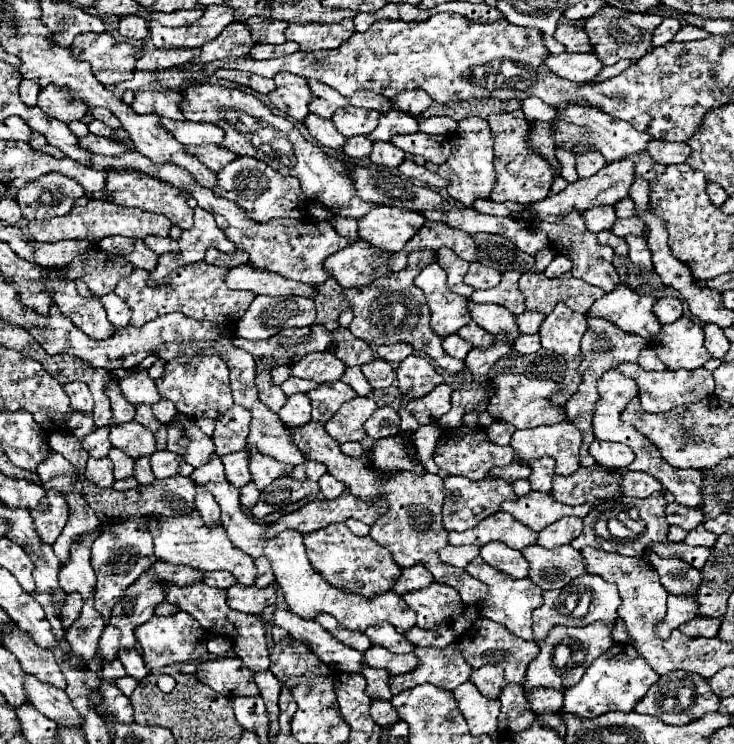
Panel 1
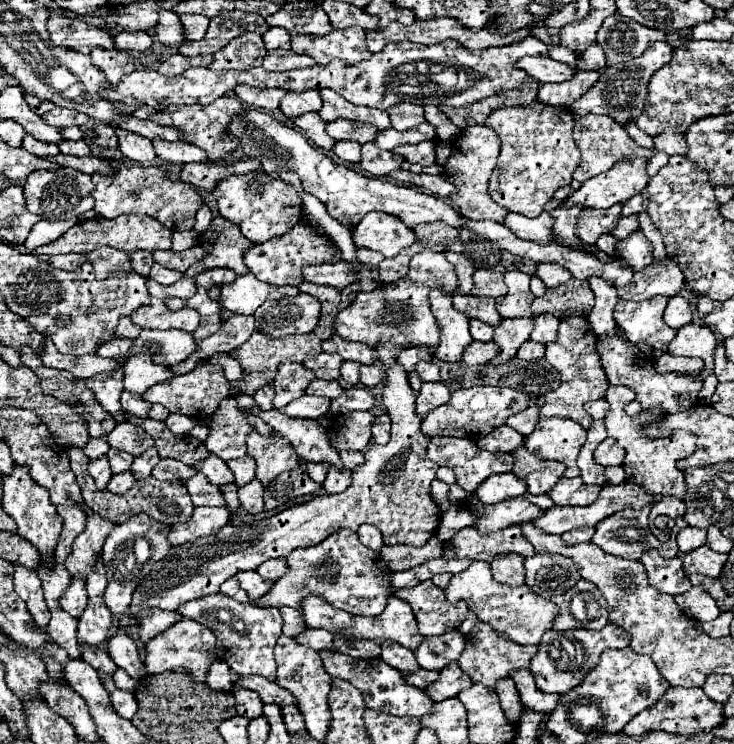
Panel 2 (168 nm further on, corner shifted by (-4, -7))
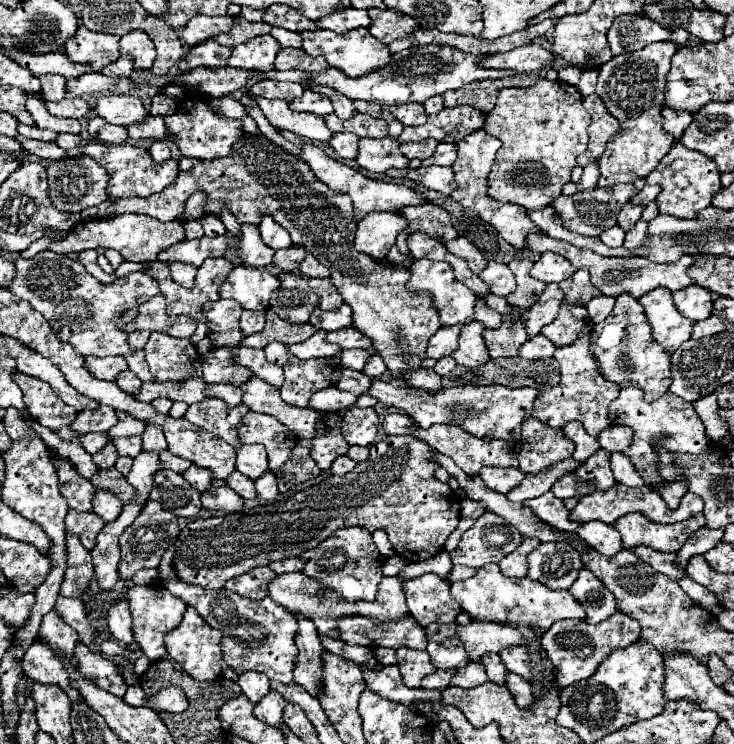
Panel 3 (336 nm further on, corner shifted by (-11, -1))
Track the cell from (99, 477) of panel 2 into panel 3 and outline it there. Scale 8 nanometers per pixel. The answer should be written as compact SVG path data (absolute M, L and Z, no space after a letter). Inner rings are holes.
M108 442L106 448L102 448L100 452L96 452L96 454L92 456L94 464L98 466L98 470L110 470L110 468L114 466L116 458L118 458L118 454L116 454L116 448L114 448L112 442Z

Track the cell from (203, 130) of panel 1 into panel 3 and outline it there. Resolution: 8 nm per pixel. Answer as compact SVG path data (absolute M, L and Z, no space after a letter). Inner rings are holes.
M132 94L120 96L100 96L96 100L96 114L102 116L110 124L118 126L132 126L146 120L146 108L142 106L140 98Z

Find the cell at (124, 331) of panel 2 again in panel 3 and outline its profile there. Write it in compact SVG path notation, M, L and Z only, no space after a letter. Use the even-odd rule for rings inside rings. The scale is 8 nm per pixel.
M134 330L134 332L130 332L130 334L128 334L128 344L130 344L130 348L142 348L142 346L146 344L148 336L150 336L148 330Z

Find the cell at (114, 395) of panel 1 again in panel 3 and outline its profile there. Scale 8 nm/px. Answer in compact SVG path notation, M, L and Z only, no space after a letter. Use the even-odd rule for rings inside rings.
M112 356L112 358L86 358L84 364L88 364L88 370L94 376L100 376L102 380L116 380L120 372L128 370L128 364L122 356Z

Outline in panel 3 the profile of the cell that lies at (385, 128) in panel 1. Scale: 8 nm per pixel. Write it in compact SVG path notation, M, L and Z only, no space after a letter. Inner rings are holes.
M456 106L444 108L438 114L430 114L424 126L406 126L404 132L396 138L402 142L418 142L426 138L434 138L438 142L460 142L468 132L484 126L484 114L472 106Z

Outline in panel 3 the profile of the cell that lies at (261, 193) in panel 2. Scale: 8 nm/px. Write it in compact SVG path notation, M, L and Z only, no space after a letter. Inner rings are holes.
M264 216L262 222L258 224L258 230L260 230L260 234L262 234L262 240L264 240L270 248L274 248L274 250L278 250L278 248L288 248L288 246L292 244L290 234L288 234L280 224L276 224L276 222L272 220L272 216Z

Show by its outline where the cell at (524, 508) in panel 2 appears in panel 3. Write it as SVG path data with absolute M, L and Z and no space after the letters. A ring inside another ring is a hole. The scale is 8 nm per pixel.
M546 492L544 496L526 500L526 506L528 506L540 520L548 522L550 526L554 526L554 528L558 528L558 530L574 532L574 530L580 526L580 524L568 520L568 508L566 508L564 502L562 502L560 498L556 498L552 492Z

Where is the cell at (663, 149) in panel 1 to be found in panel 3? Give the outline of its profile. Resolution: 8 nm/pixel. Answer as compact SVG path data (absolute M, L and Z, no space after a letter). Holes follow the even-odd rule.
M664 108L662 116L664 116L664 132L670 134L676 142L680 142L686 126L692 120L690 112L672 112L670 108Z

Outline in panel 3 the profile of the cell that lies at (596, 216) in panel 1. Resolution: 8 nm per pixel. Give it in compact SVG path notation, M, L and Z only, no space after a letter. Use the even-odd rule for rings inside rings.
M640 182L640 184L616 184L612 188L594 188L594 190L588 190L588 192L576 192L572 196L562 194L554 200L554 208L556 208L558 216L562 218L564 226L570 232L576 232L576 234L582 234L582 236L600 236L608 228L616 226L616 218L618 218L620 208L636 192L640 192L642 186L644 186L644 182Z

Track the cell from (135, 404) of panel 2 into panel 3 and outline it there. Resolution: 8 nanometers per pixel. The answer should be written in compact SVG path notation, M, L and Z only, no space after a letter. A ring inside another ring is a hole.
M128 370L128 372L124 372L124 376L120 376L120 380L116 380L116 384L118 384L124 392L128 392L130 396L136 396L138 390L140 390L142 380L140 380L132 370Z

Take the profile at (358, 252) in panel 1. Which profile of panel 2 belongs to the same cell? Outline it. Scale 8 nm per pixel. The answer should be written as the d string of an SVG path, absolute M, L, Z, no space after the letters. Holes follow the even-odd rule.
M341 260L335 264L317 264L317 266L307 266L303 270L303 278L313 284L323 284L323 286L333 286L343 290L351 282L355 282L355 272L351 270L351 264Z

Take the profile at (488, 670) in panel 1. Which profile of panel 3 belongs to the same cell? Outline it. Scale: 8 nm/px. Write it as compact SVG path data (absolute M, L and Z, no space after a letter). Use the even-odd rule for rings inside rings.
M470 622L468 626L458 626L458 636L464 640L464 648L472 662L480 662L488 652L500 654L512 646L526 646L522 632L508 624Z

